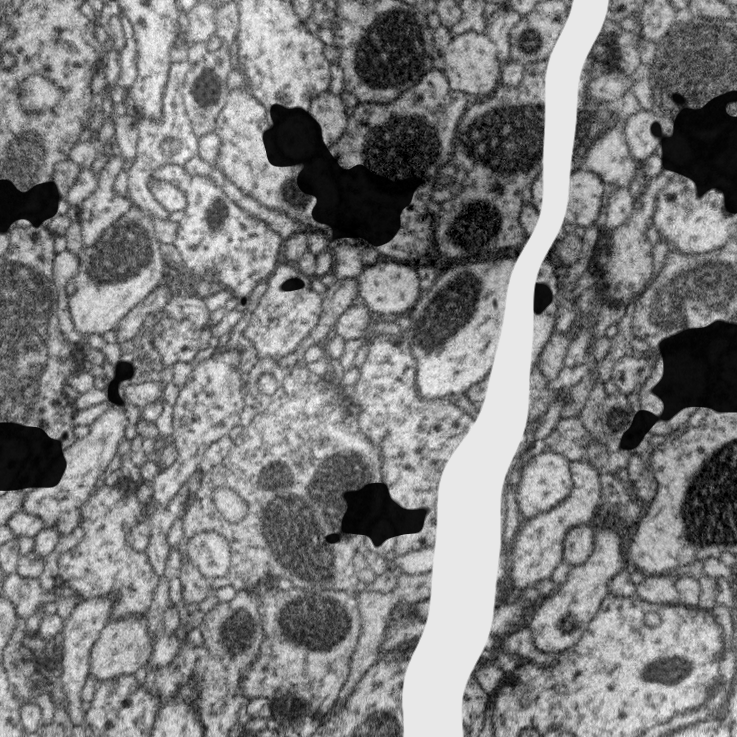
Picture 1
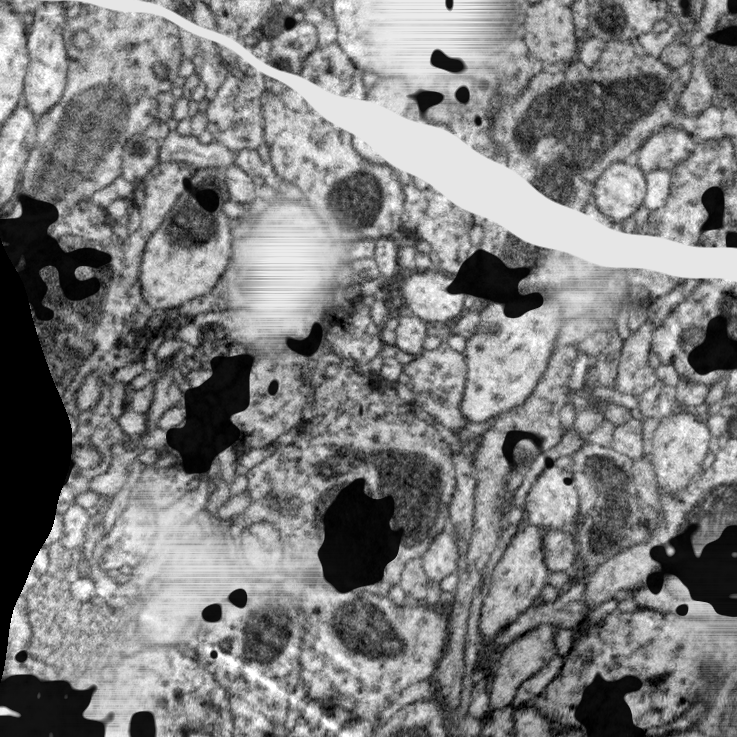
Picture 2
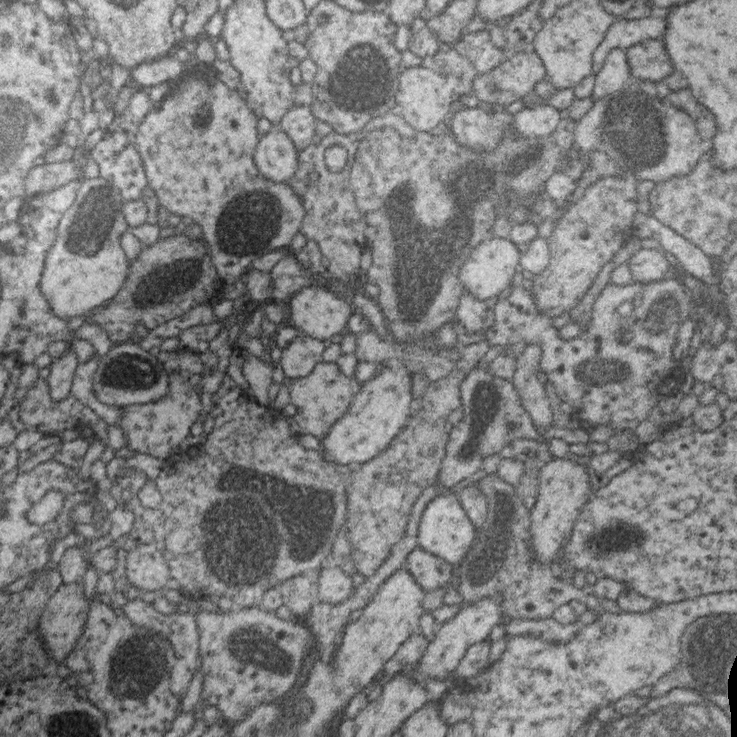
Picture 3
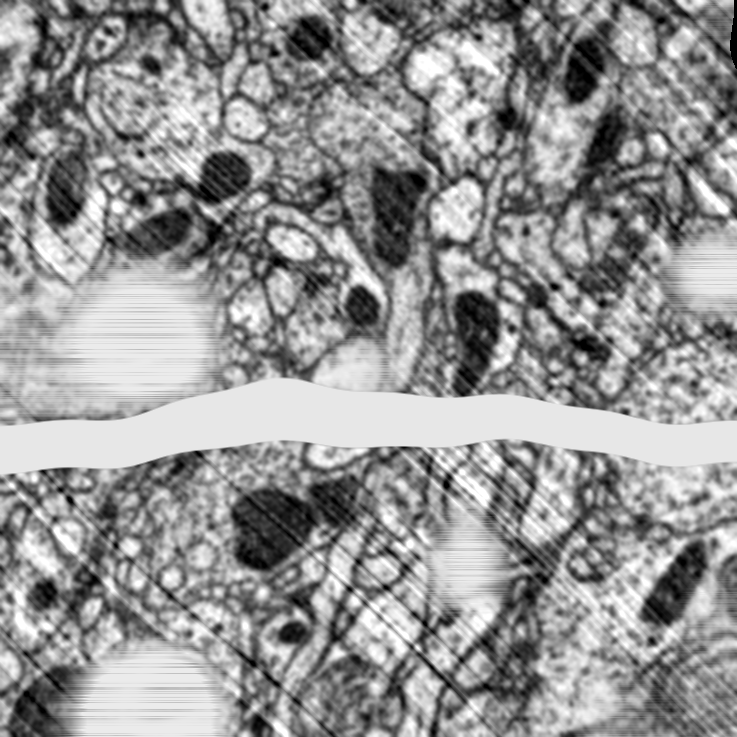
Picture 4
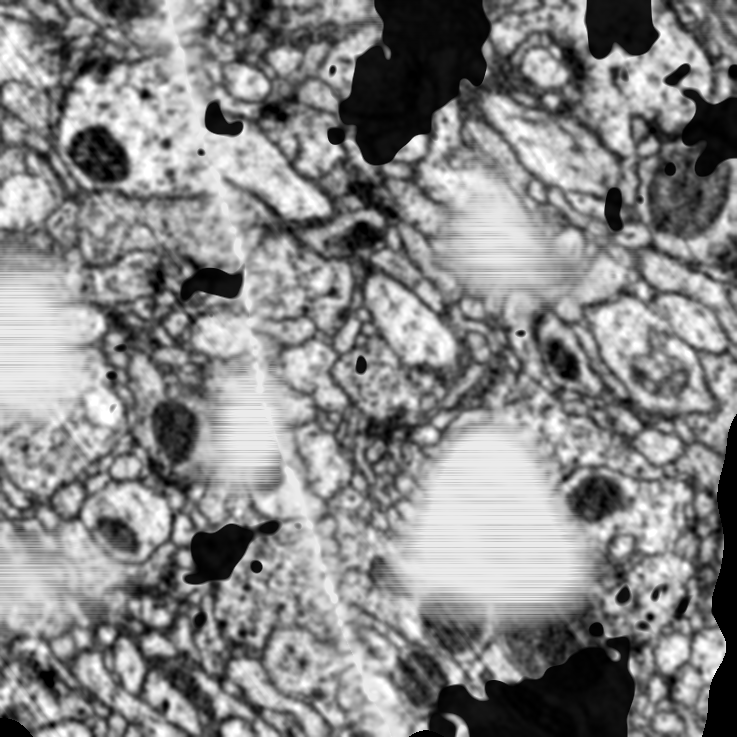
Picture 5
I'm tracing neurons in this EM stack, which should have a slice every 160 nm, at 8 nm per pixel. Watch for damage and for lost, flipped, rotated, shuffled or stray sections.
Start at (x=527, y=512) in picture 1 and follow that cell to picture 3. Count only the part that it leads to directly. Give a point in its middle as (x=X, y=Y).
(x=445, y=530)

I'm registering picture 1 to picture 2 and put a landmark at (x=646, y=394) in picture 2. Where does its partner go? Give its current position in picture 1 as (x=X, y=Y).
(x=633, y=372)

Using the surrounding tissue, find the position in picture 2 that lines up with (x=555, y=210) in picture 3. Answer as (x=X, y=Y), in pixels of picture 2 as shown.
(x=680, y=143)

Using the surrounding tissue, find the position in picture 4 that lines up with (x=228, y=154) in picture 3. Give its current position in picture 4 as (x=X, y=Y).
(x=185, y=121)

